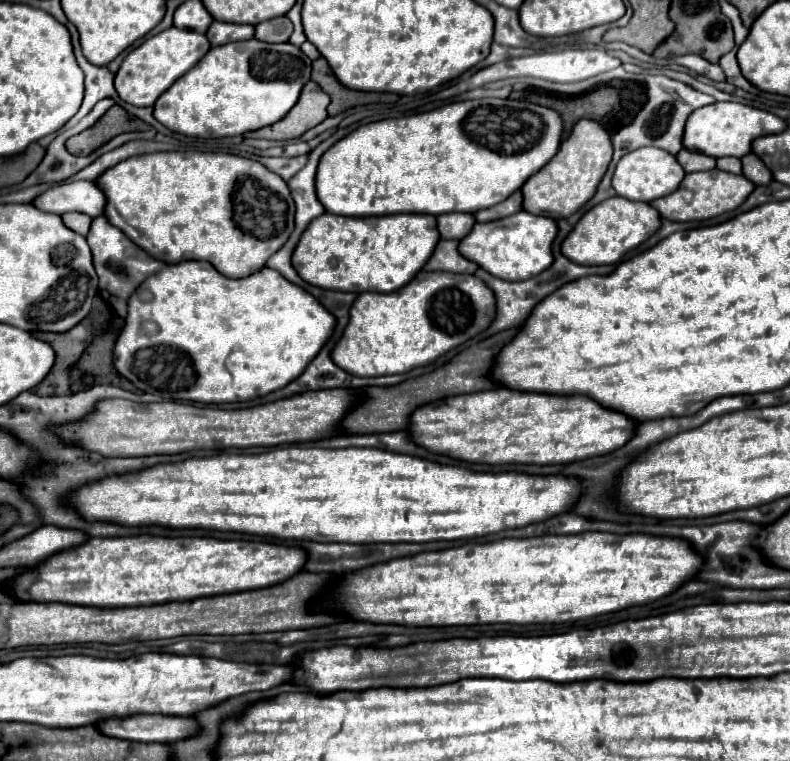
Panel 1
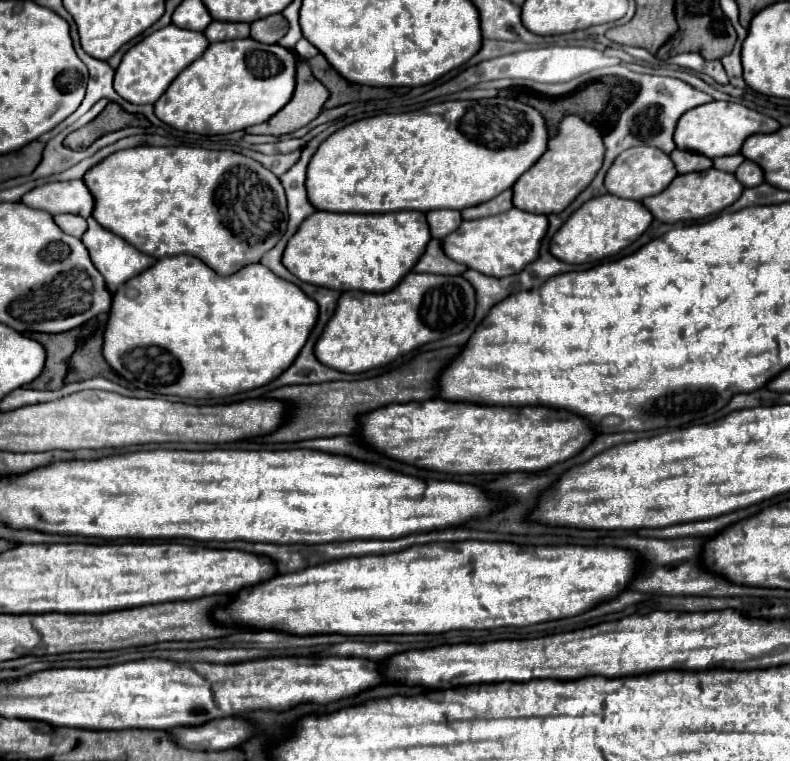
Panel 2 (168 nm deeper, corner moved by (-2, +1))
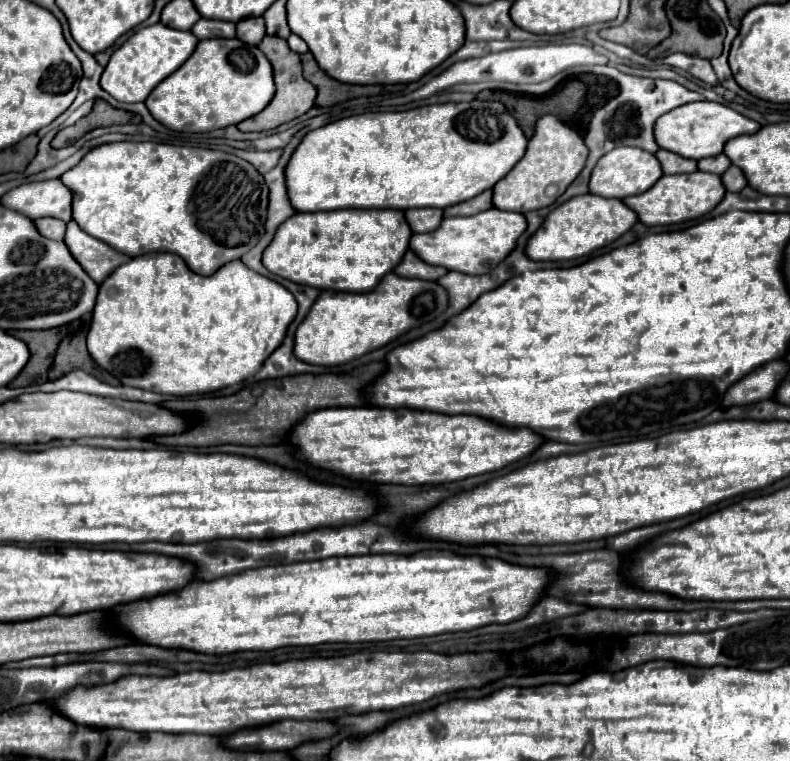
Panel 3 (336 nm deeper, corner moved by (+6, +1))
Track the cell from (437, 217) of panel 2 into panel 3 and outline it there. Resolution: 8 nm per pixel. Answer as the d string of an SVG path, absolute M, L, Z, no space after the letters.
M412 208L404 212L412 232L432 232L442 222L440 208Z

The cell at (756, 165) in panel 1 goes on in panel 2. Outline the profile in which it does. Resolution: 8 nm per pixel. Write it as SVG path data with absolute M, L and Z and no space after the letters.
M744 160L740 166L738 166L738 172L736 172L736 178L746 186L746 188L752 188L752 186L760 186L764 182L764 172L758 164L754 164L752 160Z

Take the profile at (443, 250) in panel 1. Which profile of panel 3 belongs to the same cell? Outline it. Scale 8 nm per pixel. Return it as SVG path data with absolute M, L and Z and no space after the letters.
M408 250L406 256L402 258L402 262L398 264L398 268L394 268L394 272L396 272L398 276L406 276L406 278L440 280L448 270L446 270L446 268L438 268L438 266L428 266L428 264L422 262L412 250Z

